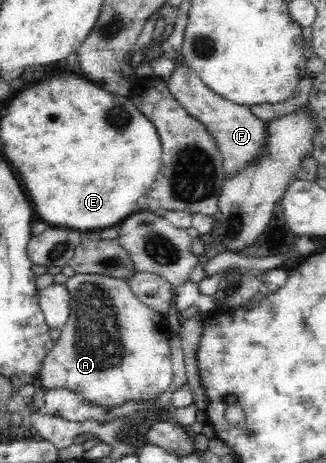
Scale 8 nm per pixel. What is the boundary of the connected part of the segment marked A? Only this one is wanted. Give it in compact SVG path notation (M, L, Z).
M75 273L68 278L65 286L70 294L70 313L68 321L60 328L59 338L44 358L38 381L42 388L69 388L85 401L107 409L123 401L148 399L168 390L173 382L173 362L169 347L172 333L166 315L143 304L133 294L129 283L120 278Z

